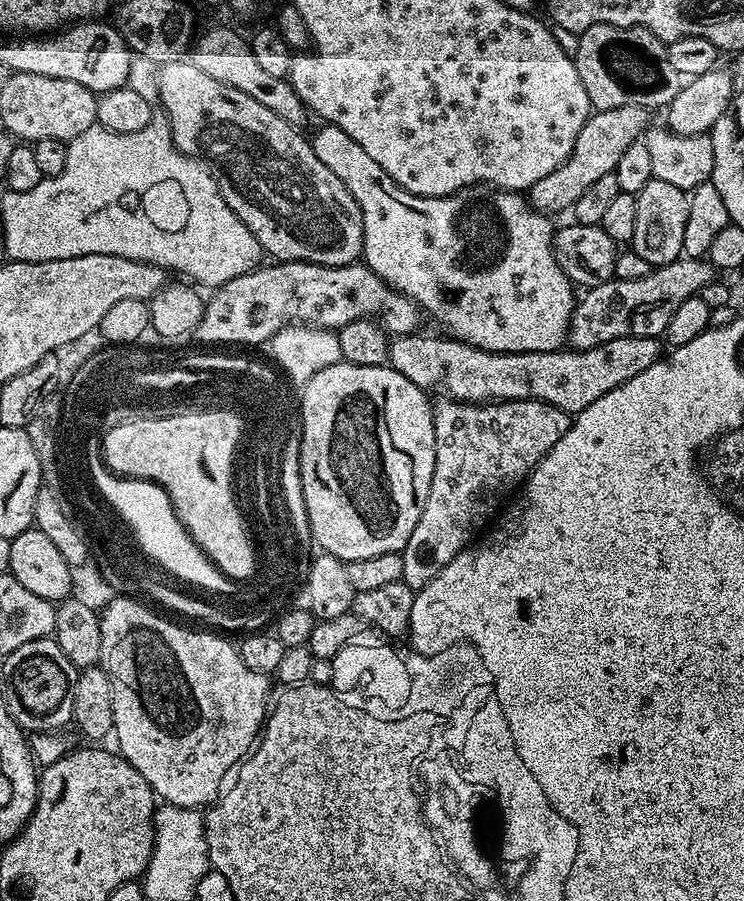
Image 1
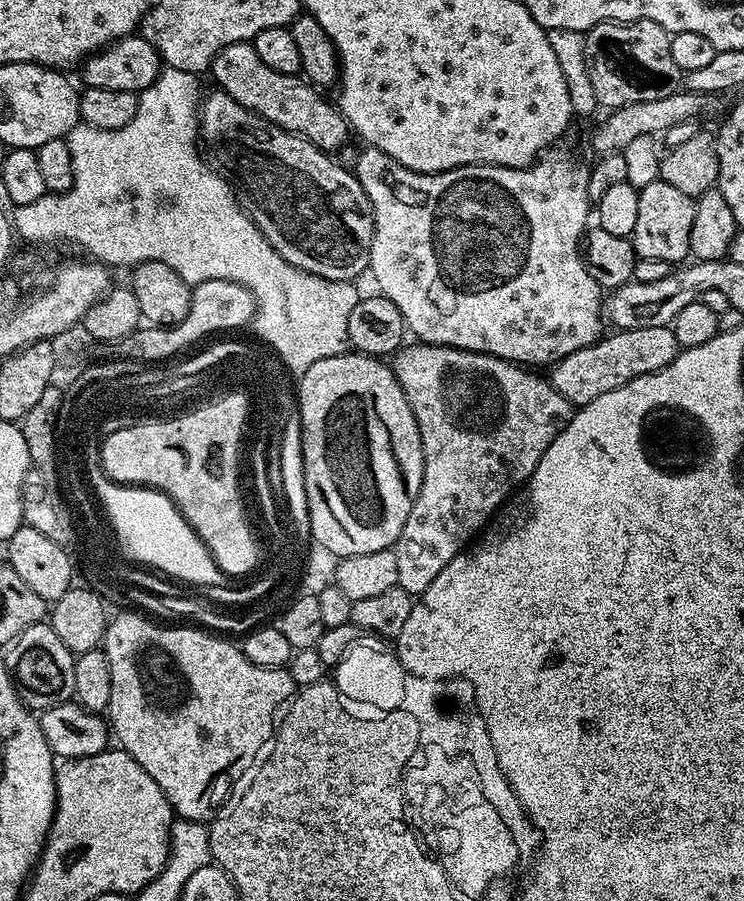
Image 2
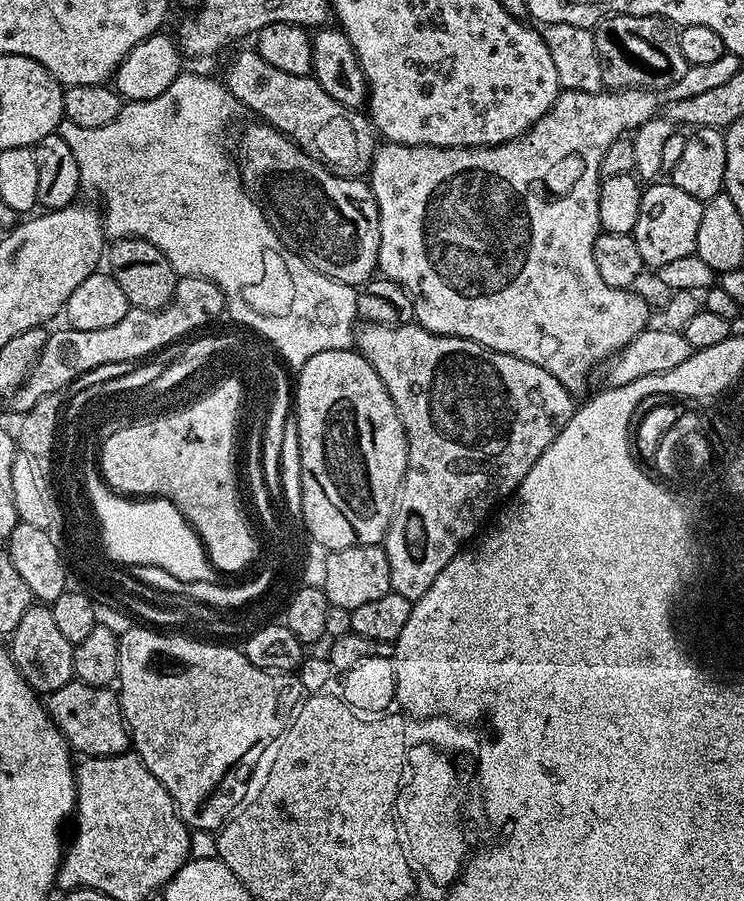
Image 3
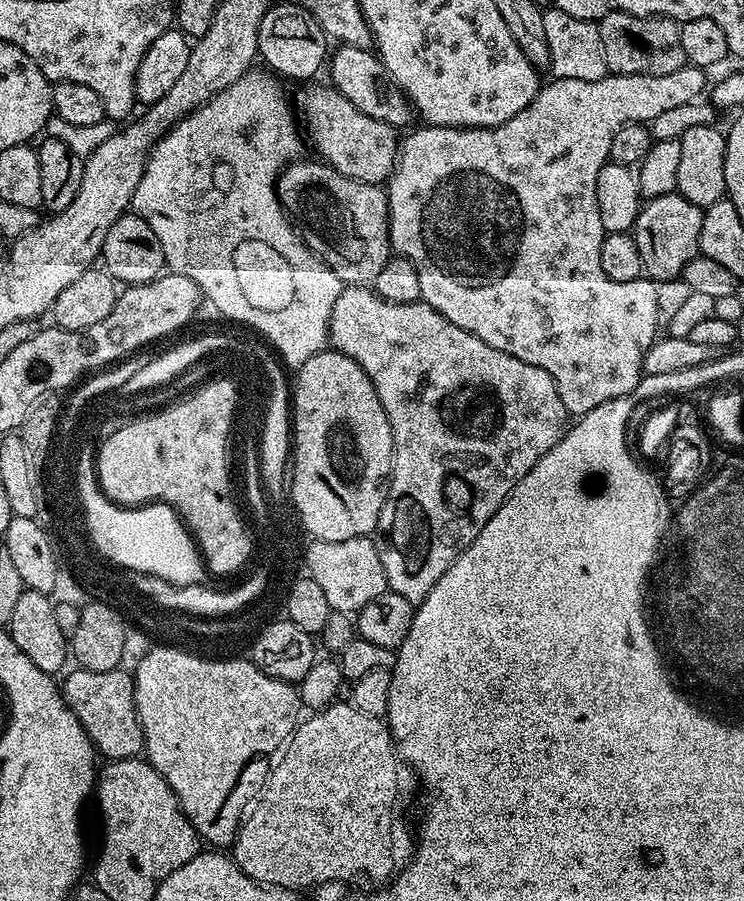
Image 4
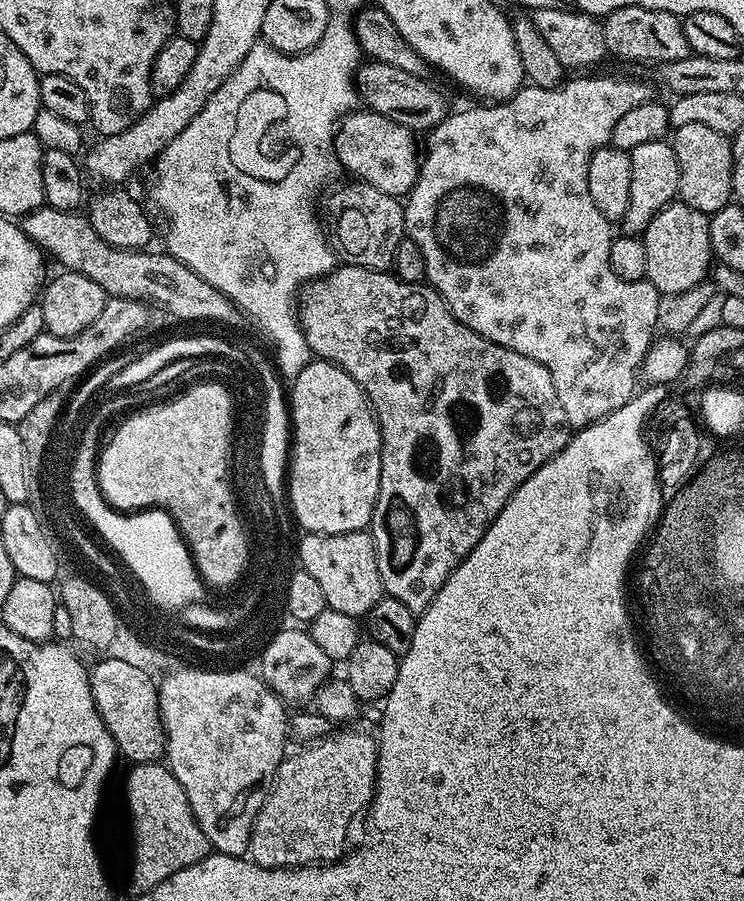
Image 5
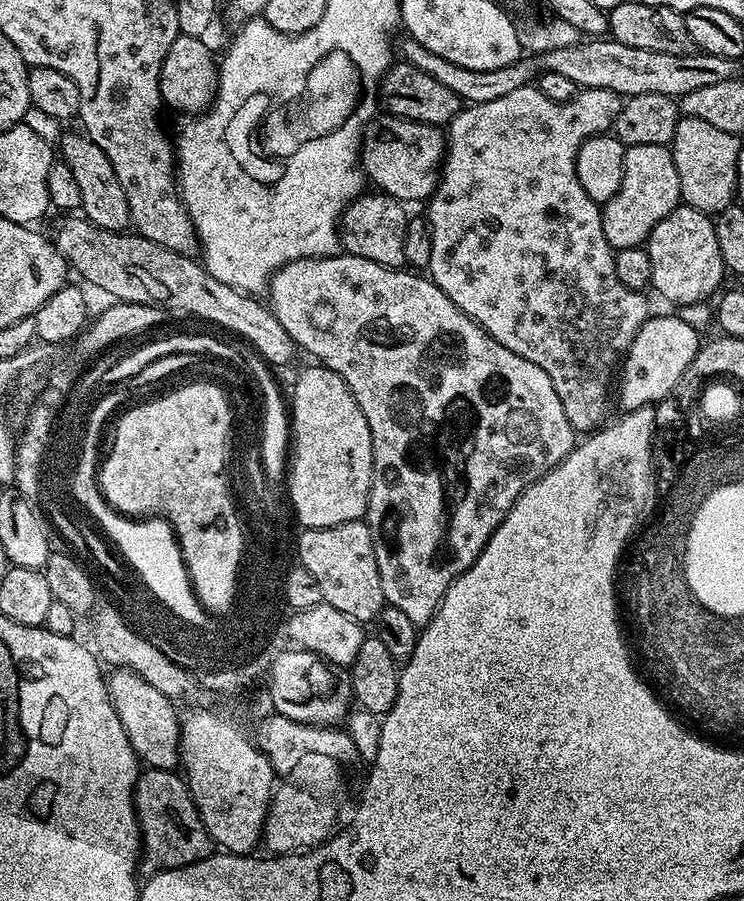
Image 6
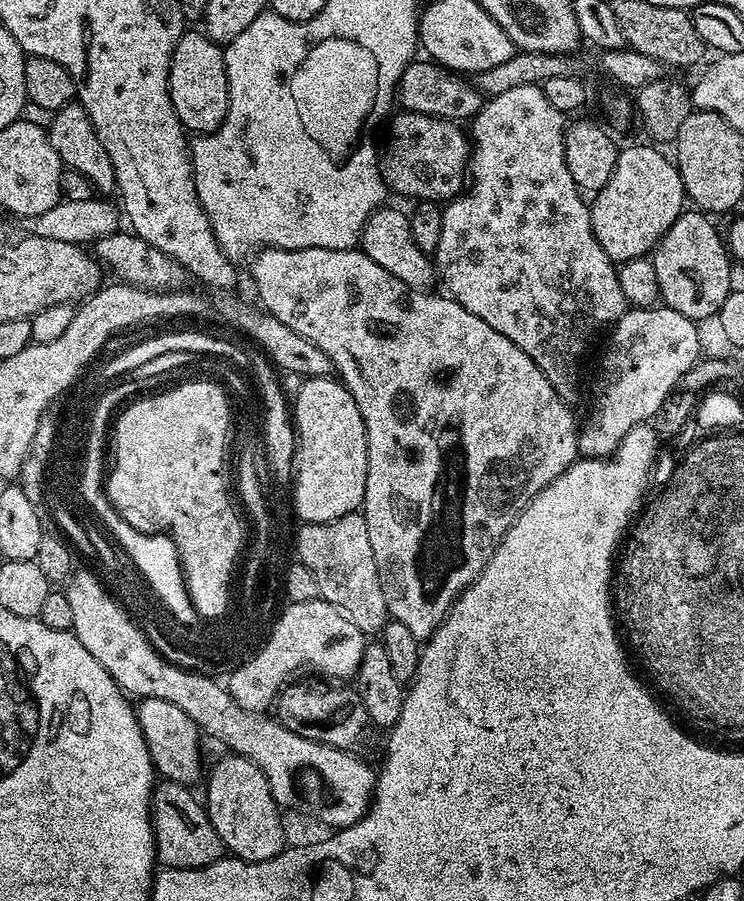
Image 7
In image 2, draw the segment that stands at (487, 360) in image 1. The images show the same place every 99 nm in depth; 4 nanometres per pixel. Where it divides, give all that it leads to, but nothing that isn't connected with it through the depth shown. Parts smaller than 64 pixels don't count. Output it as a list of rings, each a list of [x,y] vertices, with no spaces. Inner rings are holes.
[[[669,326],[621,328],[611,334],[582,350],[574,350],[574,354],[566,354],[566,358],[551,365],[550,381],[554,390],[574,406],[594,402],[594,398],[602,398],[602,394],[610,394],[610,390],[618,390],[618,386],[626,386],[642,374],[654,374],[670,366],[681,351]]]

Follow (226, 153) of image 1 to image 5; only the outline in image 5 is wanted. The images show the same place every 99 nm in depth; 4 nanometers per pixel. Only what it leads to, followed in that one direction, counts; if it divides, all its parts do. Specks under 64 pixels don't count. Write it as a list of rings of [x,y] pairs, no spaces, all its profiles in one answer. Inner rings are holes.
[[[351,182],[340,188],[328,200],[322,212],[326,225],[326,239],[332,251],[341,256],[344,264],[362,266],[379,272],[391,269],[392,259],[398,250],[398,242],[405,239],[404,205],[397,197],[382,194],[374,186],[363,182]]]

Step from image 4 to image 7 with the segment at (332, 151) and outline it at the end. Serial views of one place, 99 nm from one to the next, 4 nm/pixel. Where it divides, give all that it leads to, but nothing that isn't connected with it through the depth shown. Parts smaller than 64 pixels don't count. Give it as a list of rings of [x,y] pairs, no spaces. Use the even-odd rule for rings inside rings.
[[[400,110],[391,117],[388,145],[379,157],[380,175],[389,189],[413,196],[413,201],[447,202],[461,195],[470,168],[470,140],[459,123]]]

